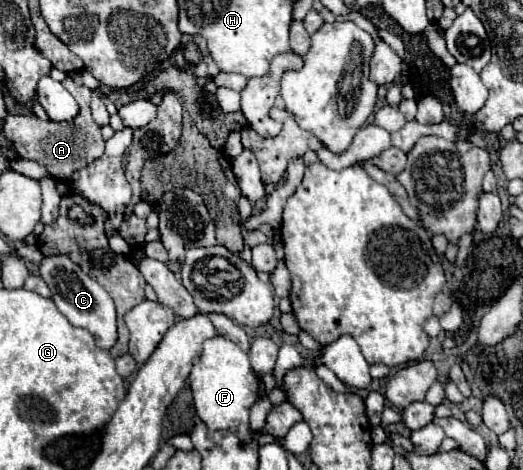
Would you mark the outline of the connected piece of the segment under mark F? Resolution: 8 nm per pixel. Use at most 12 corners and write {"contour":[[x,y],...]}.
{"contour":[[204,342],[190,372],[194,408],[210,432],[252,440],[260,378],[238,344]]}

